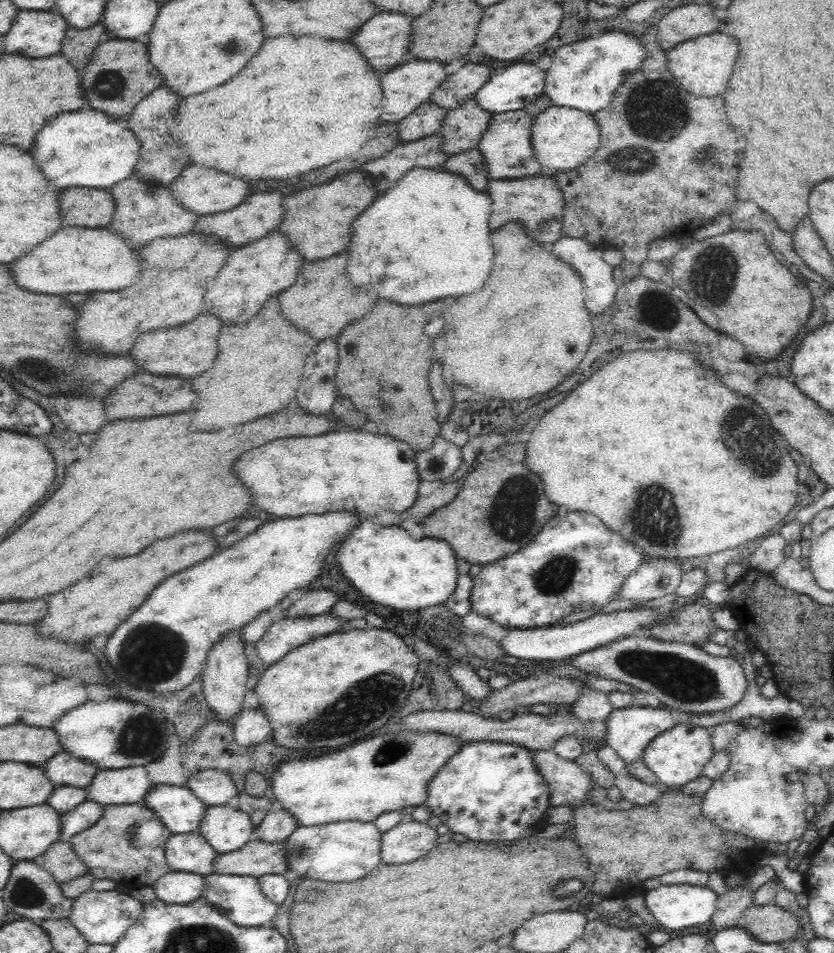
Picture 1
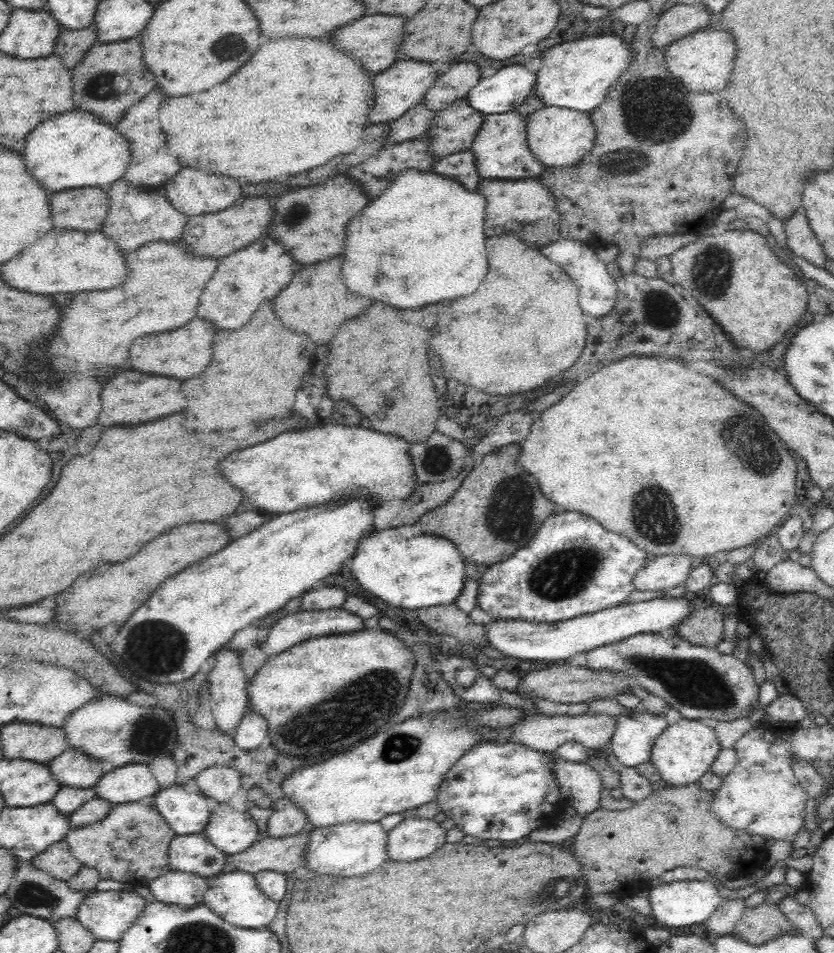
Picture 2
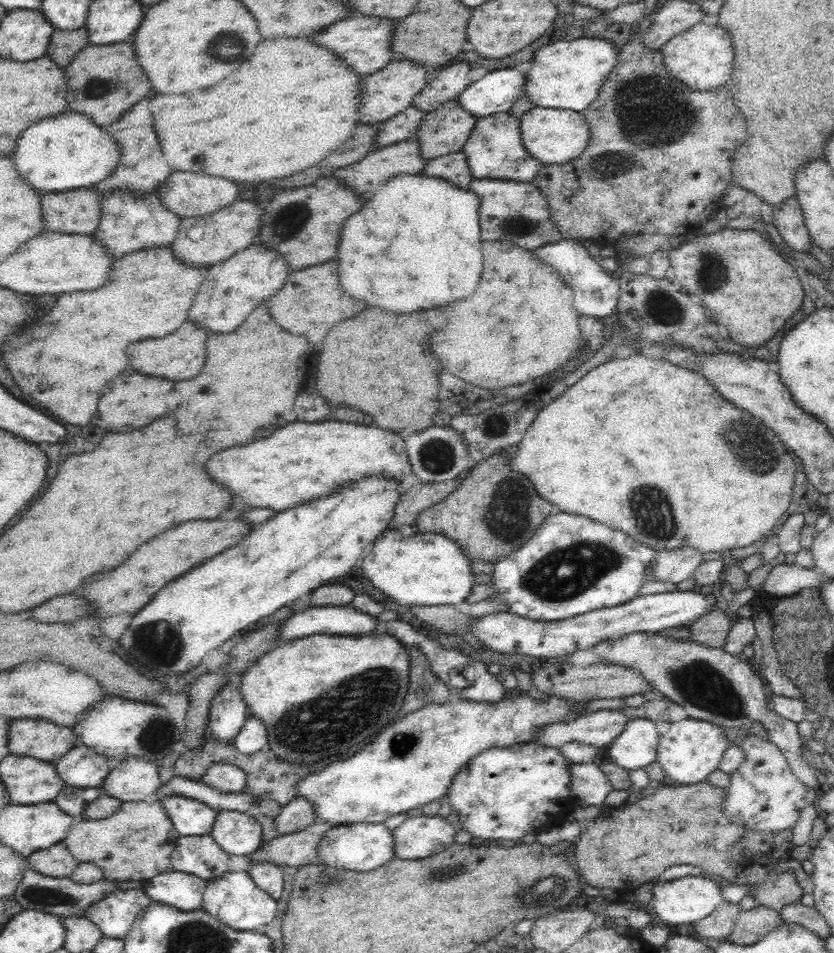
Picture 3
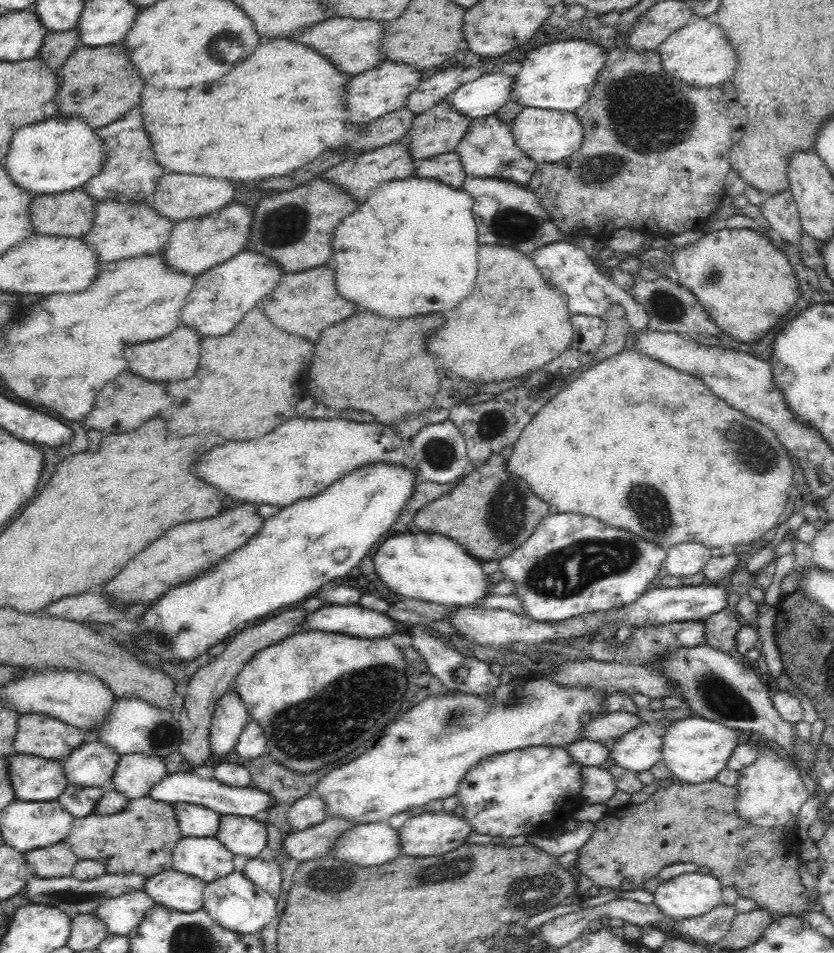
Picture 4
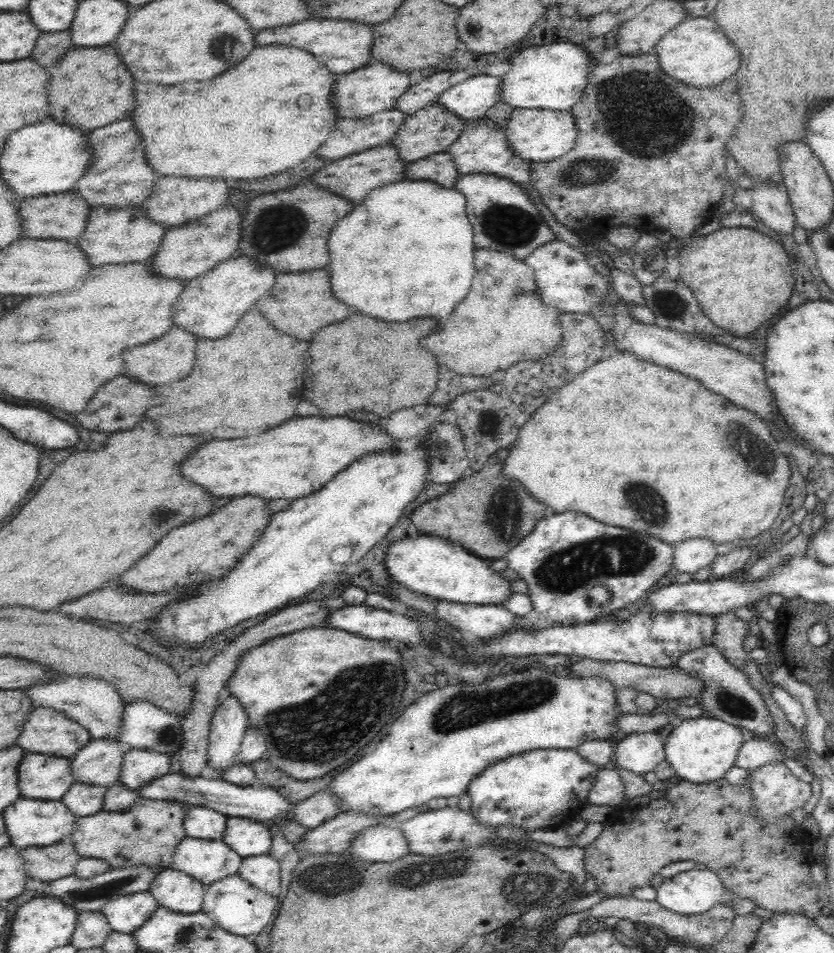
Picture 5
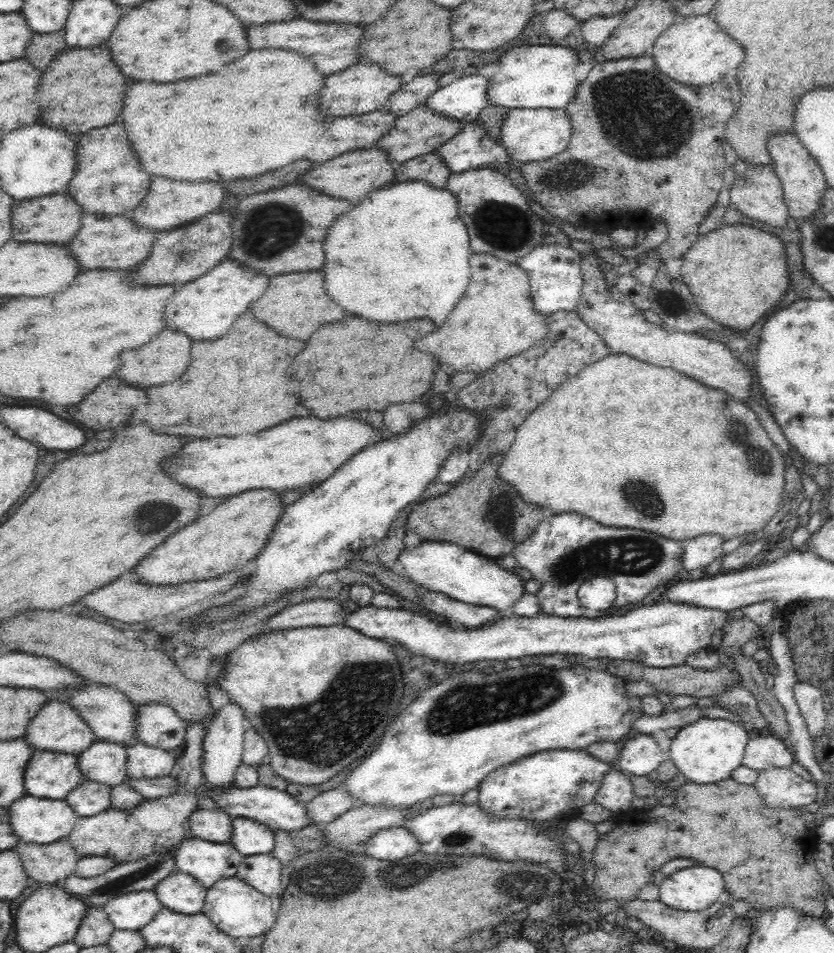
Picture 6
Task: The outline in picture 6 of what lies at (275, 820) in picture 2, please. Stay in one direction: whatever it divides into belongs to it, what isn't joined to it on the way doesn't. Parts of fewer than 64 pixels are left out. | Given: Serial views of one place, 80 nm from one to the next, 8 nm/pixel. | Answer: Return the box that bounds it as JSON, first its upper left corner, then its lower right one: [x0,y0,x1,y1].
[304,785,360,825]

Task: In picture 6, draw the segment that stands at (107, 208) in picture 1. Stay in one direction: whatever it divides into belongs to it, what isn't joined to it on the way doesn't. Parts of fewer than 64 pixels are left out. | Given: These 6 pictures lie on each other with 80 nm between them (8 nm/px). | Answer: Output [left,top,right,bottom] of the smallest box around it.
[12,192,83,246]

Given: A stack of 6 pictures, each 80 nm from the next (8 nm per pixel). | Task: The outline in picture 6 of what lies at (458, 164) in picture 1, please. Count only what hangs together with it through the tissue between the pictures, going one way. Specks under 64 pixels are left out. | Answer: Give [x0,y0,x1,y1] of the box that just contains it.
[393,152,451,189]

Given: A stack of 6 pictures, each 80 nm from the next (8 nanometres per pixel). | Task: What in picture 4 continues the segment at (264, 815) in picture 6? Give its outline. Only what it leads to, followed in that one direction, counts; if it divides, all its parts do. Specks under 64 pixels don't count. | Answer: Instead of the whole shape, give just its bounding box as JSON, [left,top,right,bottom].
[147,770,275,817]

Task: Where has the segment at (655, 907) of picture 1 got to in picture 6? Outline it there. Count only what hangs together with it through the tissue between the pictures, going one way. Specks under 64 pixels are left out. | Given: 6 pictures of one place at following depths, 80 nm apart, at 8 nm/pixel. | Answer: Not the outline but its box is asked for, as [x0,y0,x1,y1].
[658,864,725,912]

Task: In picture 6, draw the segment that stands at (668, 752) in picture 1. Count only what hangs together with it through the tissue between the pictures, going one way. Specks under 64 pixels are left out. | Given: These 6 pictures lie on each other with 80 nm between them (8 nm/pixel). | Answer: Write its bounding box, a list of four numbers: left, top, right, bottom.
[670,718,751,784]

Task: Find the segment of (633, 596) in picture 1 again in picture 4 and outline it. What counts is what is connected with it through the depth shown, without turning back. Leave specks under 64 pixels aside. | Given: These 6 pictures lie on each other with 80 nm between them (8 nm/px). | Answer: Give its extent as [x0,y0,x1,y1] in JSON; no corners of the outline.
[662,542,710,578]

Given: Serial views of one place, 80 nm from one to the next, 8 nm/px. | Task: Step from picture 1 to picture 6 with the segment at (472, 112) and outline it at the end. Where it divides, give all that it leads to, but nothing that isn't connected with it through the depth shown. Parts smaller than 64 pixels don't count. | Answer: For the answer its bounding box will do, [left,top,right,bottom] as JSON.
[375,105,466,165]

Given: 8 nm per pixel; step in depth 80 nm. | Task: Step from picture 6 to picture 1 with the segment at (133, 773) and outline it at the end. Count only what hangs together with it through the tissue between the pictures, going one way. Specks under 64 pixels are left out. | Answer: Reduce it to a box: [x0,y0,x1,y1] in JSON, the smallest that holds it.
[84,766,151,807]

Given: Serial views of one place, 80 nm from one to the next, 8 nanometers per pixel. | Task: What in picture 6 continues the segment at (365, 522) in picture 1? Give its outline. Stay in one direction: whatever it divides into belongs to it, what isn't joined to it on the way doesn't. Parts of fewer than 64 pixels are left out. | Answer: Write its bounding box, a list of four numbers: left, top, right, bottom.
[396,540,524,612]

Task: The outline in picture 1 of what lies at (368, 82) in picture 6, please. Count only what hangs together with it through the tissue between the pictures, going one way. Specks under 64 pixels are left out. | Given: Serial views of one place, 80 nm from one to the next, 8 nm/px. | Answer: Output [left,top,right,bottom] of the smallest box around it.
[382,60,448,122]

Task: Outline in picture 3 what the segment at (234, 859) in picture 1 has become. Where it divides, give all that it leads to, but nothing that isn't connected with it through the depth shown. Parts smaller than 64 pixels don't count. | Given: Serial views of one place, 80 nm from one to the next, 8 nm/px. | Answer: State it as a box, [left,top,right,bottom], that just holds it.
[248,822,333,868]

